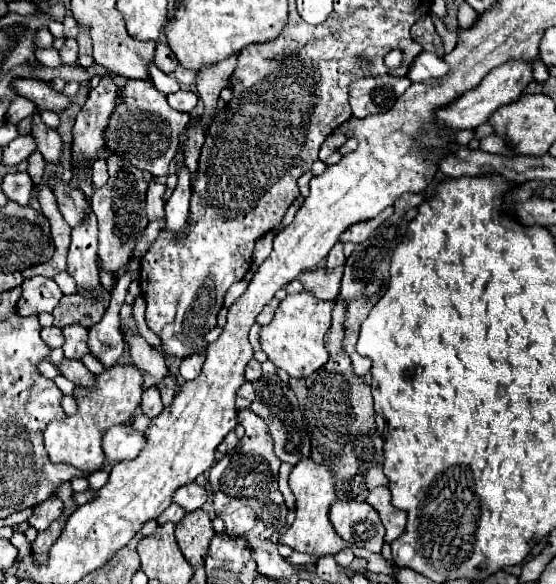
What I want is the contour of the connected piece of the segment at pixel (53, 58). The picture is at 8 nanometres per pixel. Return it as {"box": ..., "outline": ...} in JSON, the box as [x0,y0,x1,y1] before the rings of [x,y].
{"box":[37,48,59,66],"outline":[[[37,48],[37,60],[41,60],[43,66],[59,66],[59,52],[55,48]]]}

